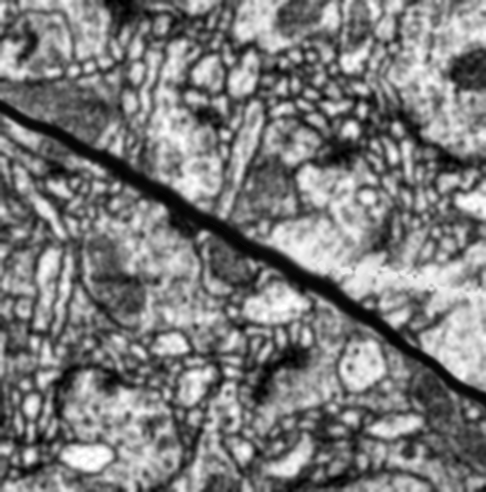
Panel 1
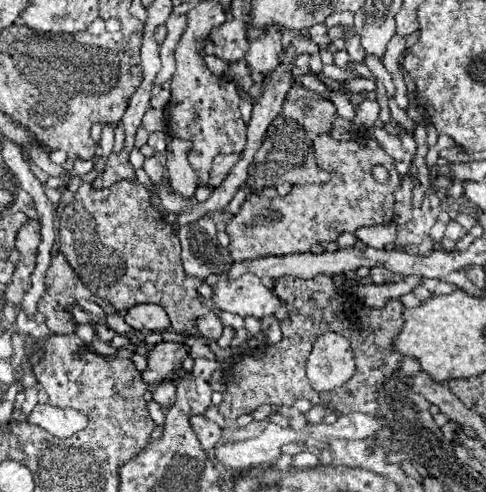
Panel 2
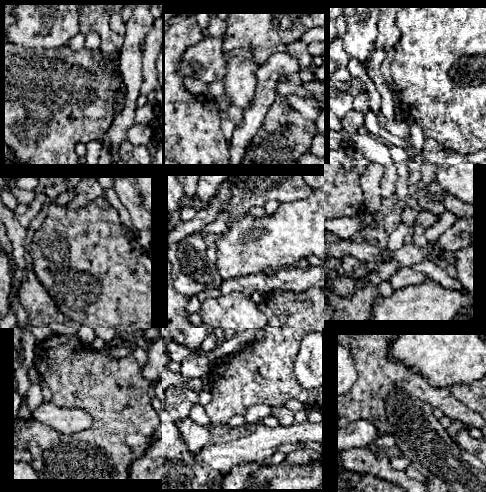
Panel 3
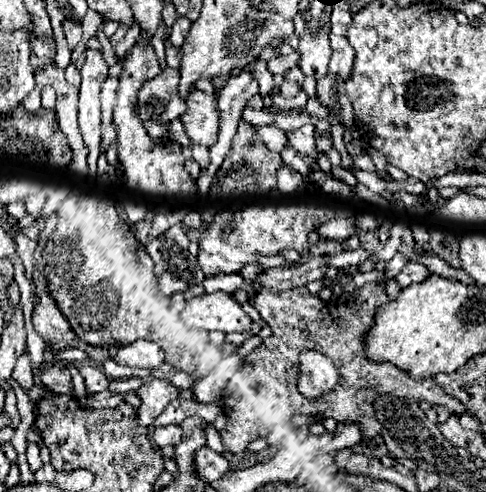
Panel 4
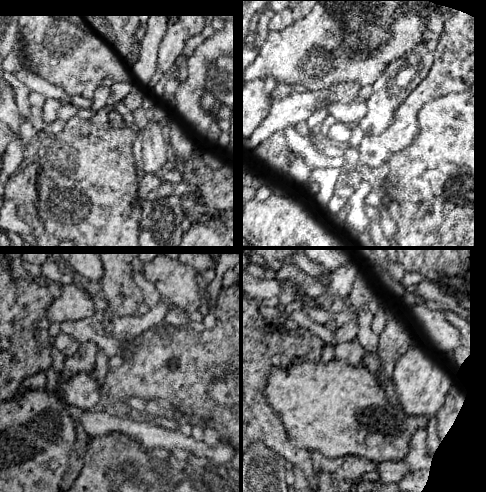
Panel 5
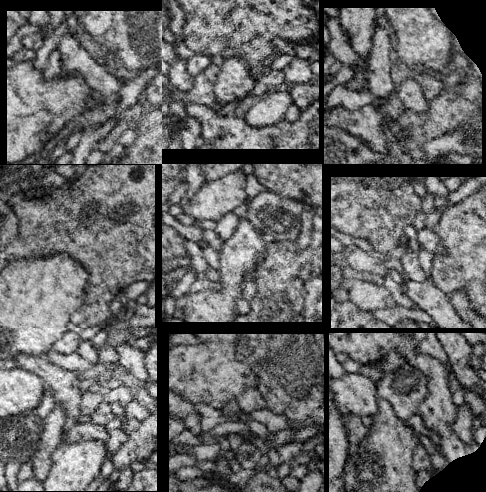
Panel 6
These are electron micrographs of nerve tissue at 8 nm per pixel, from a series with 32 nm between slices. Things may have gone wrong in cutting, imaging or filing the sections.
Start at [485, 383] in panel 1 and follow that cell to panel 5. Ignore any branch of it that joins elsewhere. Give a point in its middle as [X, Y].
[325, 407]

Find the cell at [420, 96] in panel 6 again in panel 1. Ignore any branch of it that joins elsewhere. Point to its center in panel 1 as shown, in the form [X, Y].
[25, 307]

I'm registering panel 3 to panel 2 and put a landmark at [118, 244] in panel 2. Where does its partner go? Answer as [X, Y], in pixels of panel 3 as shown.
[90, 266]

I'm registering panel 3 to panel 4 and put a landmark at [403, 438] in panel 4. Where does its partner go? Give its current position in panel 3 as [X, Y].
[414, 442]

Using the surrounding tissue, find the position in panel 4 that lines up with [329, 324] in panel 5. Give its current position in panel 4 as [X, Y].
[380, 264]

